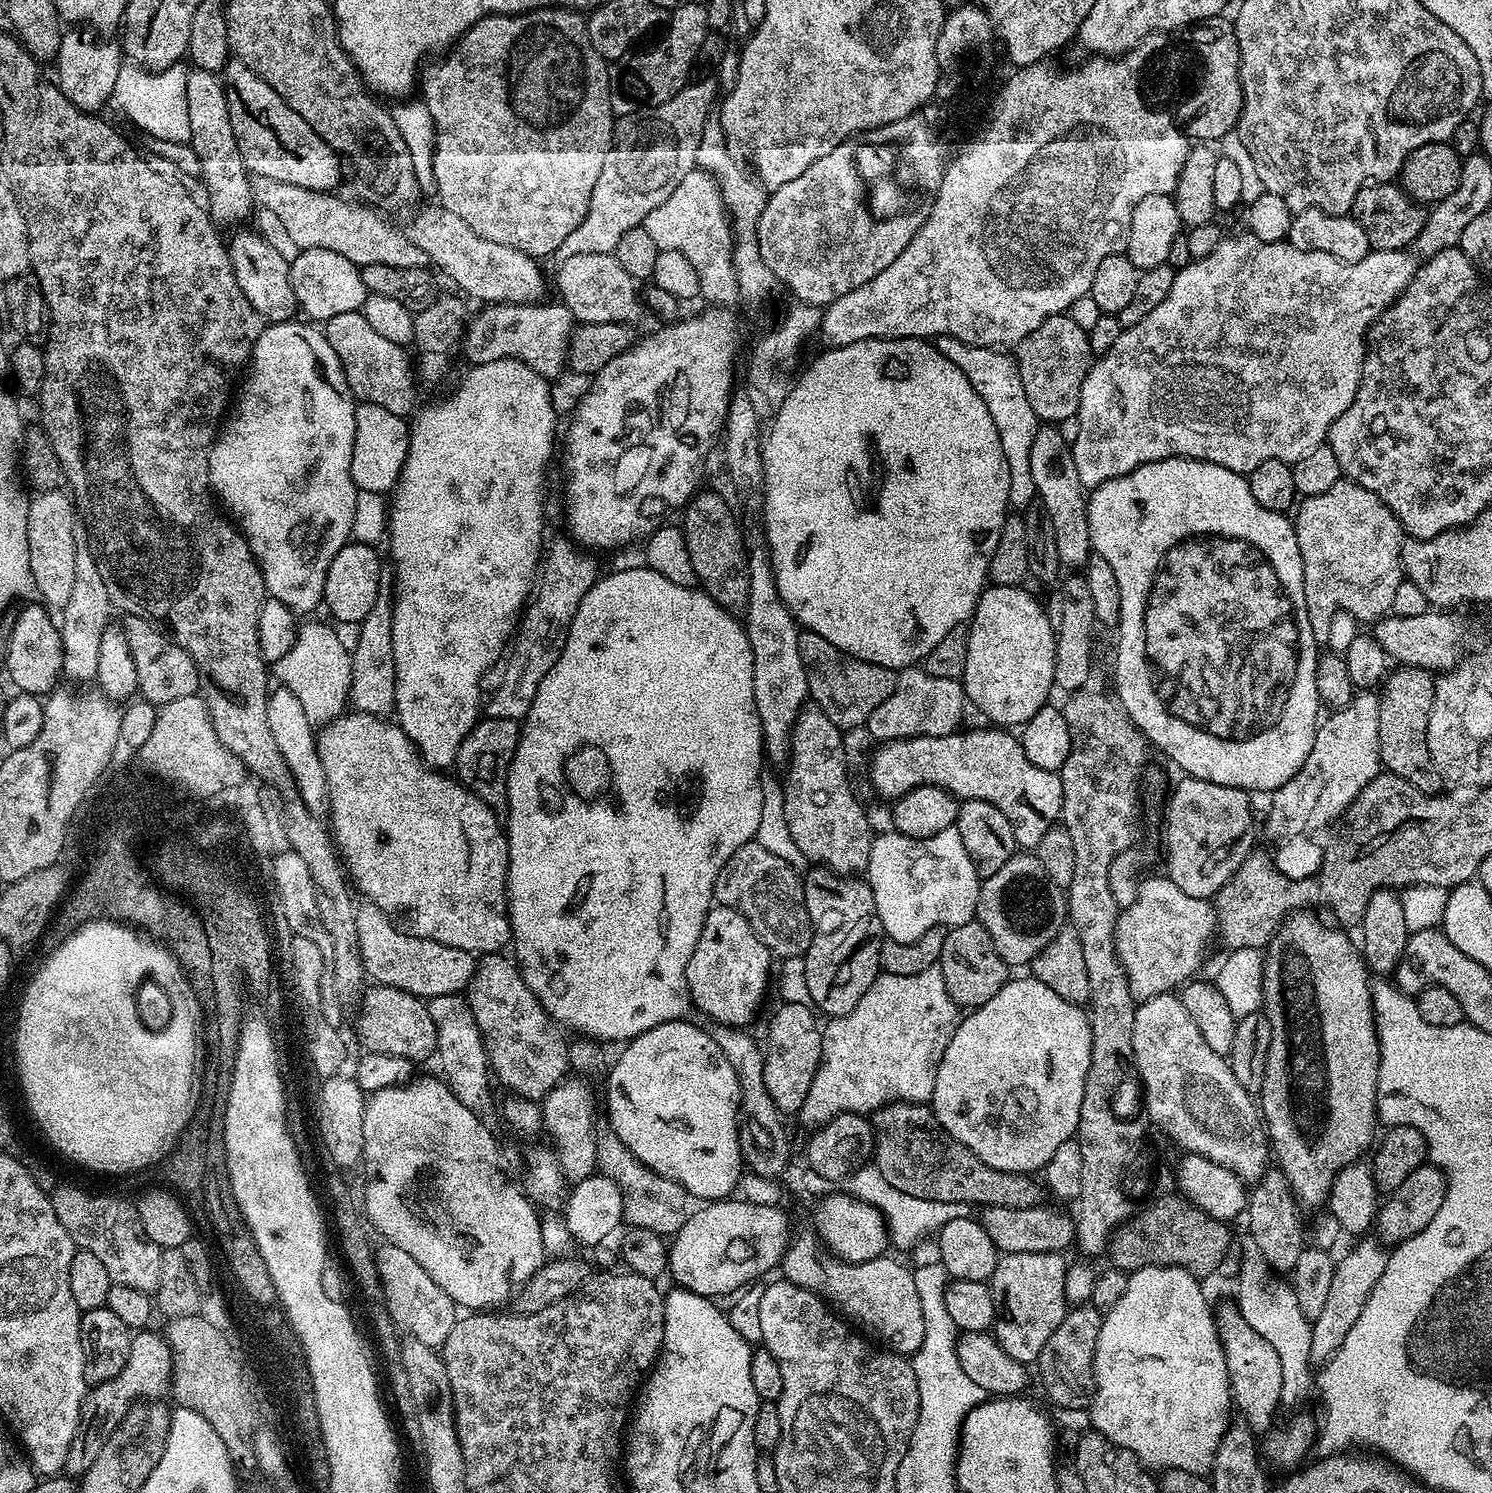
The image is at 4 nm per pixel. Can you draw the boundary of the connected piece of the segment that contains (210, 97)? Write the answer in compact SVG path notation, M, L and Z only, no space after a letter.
M191 69L186 82L186 100L191 130L190 143L202 162L204 172L200 177L201 183L204 183L207 196L213 200L210 215L216 222L244 220L254 209L253 193L249 173L242 162L237 139L230 126L223 83L213 72Z

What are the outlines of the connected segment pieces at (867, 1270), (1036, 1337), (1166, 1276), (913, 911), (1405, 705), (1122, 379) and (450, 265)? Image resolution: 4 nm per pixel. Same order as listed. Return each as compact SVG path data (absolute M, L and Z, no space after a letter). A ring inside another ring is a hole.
M795 1241L785 1252L780 1270L783 1270L781 1273L785 1279L819 1295L841 1315L854 1324L860 1324L858 1326L861 1329L866 1328L864 1330L867 1333L878 1336L881 1339L879 1341L893 1351L903 1356L916 1353L925 1340L925 1320L922 1318L921 1302L911 1269L890 1259L890 1256L858 1264L826 1258L816 1257L810 1241Z
M1058 1252L1036 1254L1004 1254L996 1261L990 1281L992 1297L996 1299L996 1340L1018 1362L1032 1366L1039 1361L1042 1346L1050 1342L1050 1334L1058 1330L1058 1322L1070 1307L1066 1298L1067 1259Z
M1171 1264L1139 1268L1137 1272L1129 1275L1126 1294L1122 1294L1122 1298L1118 1298L1118 1306L1114 1306L1109 1312L1103 1313L1102 1330L1098 1334L1094 1366L1092 1367L1096 1375L1096 1393L1093 1394L1090 1405L1090 1413L1092 1412L1091 1427L1100 1432L1110 1442L1133 1452L1139 1458L1141 1464L1151 1466L1156 1470L1177 1468L1187 1472L1207 1473L1212 1467L1216 1458L1216 1451L1226 1434L1230 1421L1233 1419L1232 1388L1228 1380L1223 1346L1220 1343L1218 1322L1212 1318L1212 1312L1208 1309L1211 1308L1210 1302L1203 1296L1200 1283L1201 1281L1190 1275L1185 1268L1173 1268Z
M953 826L934 834L934 838L921 840L887 831L873 839L866 869L884 936L894 942L914 942L931 928L973 923L982 877L966 854L958 830Z
M1396 666L1383 681L1378 714L1380 763L1395 776L1410 781L1416 788L1427 789L1428 775L1433 775L1432 759L1428 749L1428 723L1434 706L1436 682L1427 668Z
M1251 234L1225 235L1218 242L1218 246L1214 246L1214 251L1206 254L1206 258L1193 260L1185 268L1179 269L1166 298L1162 298L1162 302L1154 306L1154 310L1150 310L1150 314L1146 314L1142 322L1124 328L1118 342L1114 342L1108 353L1099 357L1089 368L1082 382L1080 395L1080 429L1076 432L1076 441L1073 439L1070 444L1074 466L1078 466L1078 478L1084 483L1085 489L1094 489L1102 482L1125 476L1138 466L1155 460L1165 460L1171 456L1185 456L1187 460L1205 460L1241 474L1254 471L1258 466L1262 466L1262 462L1281 460L1293 465L1306 458L1310 450L1327 441L1330 426L1348 409L1350 402L1354 402L1360 385L1360 375L1364 369L1368 330L1376 323L1381 312L1395 302L1416 274L1417 261L1411 255L1408 257L1408 254L1404 250L1372 250L1358 262L1348 264L1330 254L1303 252L1284 240L1266 242Z
M432 202L429 208L422 209L413 220L412 225L406 228L406 233L415 246L420 246L426 252L431 263L435 266L437 264L446 275L452 276L453 282L461 288L457 289L469 297L472 295L476 300L488 300L484 302L492 306L534 304L545 299L544 272L536 265L539 264L537 257L527 256L522 254L522 250L514 250L514 246L501 246L498 242L490 242L486 238L474 234L474 230L470 230L470 226L466 226L466 222L462 222L462 218L458 218L458 214L450 214L450 210L441 208L439 203Z

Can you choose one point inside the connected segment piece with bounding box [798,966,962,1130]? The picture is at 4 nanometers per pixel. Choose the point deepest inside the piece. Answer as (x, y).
(887, 1050)

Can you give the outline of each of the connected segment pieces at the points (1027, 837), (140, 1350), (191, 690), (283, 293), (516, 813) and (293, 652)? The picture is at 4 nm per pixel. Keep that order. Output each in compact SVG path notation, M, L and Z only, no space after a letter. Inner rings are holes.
M984 726L988 728L976 728L970 732L957 730L955 732L947 732L944 736L910 736L907 738L892 738L884 744L872 756L872 761L868 764L868 776L872 779L872 784L876 787L876 792L880 796L892 796L891 798L899 798L905 796L910 790L914 790L923 784L933 784L939 788L945 788L948 793L955 796L957 800L963 802L965 800L985 800L994 806L998 806L998 810L1002 810L1002 814L1006 814L1006 818L1010 822L1010 826L1014 830L1014 838L1017 845L1024 850L1035 850L1038 842L1042 842L1042 834L1046 834L1046 830L1052 828L1053 823L1059 821L1062 816L1062 782L1060 781L1059 772L1051 772L1044 770L1042 766L1036 766L1034 762L1030 762L1030 758L1026 758L1024 747L1020 744L1019 739L1015 735L1011 736L1011 731L1005 730L1000 726Z
M137 1331L132 1337L128 1365L113 1380L95 1385L85 1396L84 1405L80 1408L80 1431L73 1438L64 1463L64 1472L69 1477L83 1477L85 1470L94 1462L94 1458L98 1458L98 1450L102 1450L102 1446L114 1434L122 1418L132 1409L139 1392L144 1398L164 1398L164 1395L166 1397L169 1395L172 1383L172 1350L159 1331L152 1331Z
M125 615L123 619L122 631L130 646L130 656L134 658L134 670L138 670L138 692L143 699L149 704L163 706L201 691L202 677L195 662L167 631L161 630L146 616Z
M240 232L227 245L228 257L232 260L232 269L246 302L268 324L283 324L297 315L298 305L292 279L290 278L290 260L283 256L272 244L267 244L256 232Z
M641 566L641 568L624 568L624 569L622 569L622 570L621 570L621 572L612 572L612 573L610 573L610 574L609 574L609 576L604 576L604 575L601 575L601 576L600 576L600 577L599 577L599 579L597 579L597 581L596 581L596 584L595 584L595 585L594 585L594 586L590 586L590 590L586 590L586 598L582 598L582 602L581 602L581 603L580 603L580 605L579 605L579 606L578 606L578 614L574 614L574 622L570 622L570 626L569 626L569 627L568 627L568 637L567 637L567 638L566 638L566 646L565 646L565 647L564 647L564 649L563 649L563 650L562 650L562 654L561 654L561 655L560 655L560 657L559 657L559 658L558 658L558 662L554 662L554 666L550 666L550 674L546 674L546 678L542 678L542 682L541 682L541 683L540 683L540 685L539 685L539 686L538 686L538 694L534 694L534 702L533 702L533 703L532 703L532 705L531 705L531 706L530 706L530 710L529 710L529 711L528 711L528 712L527 712L527 714L525 714L525 715L524 715L524 718L523 718L523 721L522 721L522 723L521 723L521 724L520 724L520 741L519 741L519 742L518 742L518 746L517 746L517 747L516 747L516 749L515 749L515 750L514 750L514 758L513 758L513 759L512 759L512 761L511 761L511 762L510 762L510 766L509 766L509 767L508 767L508 774L507 774L507 777L506 777L506 779L507 779L507 782L508 782L508 807L507 807L507 812L506 812L506 835L507 835L507 838L508 838L508 886L507 886L507 889L506 889L506 899L507 899L507 901L508 901L508 921L509 921L509 922L510 922L510 926L511 926L511 927L512 927L512 935L511 935L511 937L510 937L510 940L511 940L511 943L512 943L512 944L513 944L513 945L514 945L514 944L515 944L515 943L516 943L516 956L515 956L515 955L514 955L514 960L515 960L515 963L516 963L516 964L517 964L517 965L518 965L518 967L519 967L519 969L520 969L520 974L521 974L521 976L523 976L523 978L524 978L524 981L525 981L525 982L526 982L526 986L528 986L528 987L529 987L529 988L530 988L530 990L531 990L531 991L532 991L532 993L533 993L533 994L534 994L534 998L536 998L536 999L537 999L537 1000L538 1000L538 1002L539 1002L539 1003L540 1003L540 1005L541 1005L541 1007L543 1007L543 1008L544 1008L544 1009L545 1009L545 1011L547 1011L547 1012L548 1012L548 1014L549 1014L549 1016L551 1016L551 1017L552 1017L552 1019L553 1019L553 1020L554 1020L554 1021L555 1021L555 1022L556 1022L556 1024L557 1024L557 1025L559 1025L559 1027L560 1027L560 1028L561 1028L561 1029L564 1029L564 1030L567 1030L567 1031L568 1031L568 1032L569 1032L569 1033L571 1033L571 1032L570 1032L570 1031L572 1031L572 1032L581 1032L581 1034L582 1034L582 1035L580 1035L580 1036L581 1036L581 1037L584 1037L584 1038L587 1038L587 1039L588 1039L588 1040L589 1040L589 1041L592 1041L592 1042L607 1042L607 1041L606 1041L606 1040L620 1040L620 1041L619 1041L619 1042L627 1042L627 1041L629 1041L629 1040L632 1040L632 1039L633 1039L633 1038L635 1038L635 1036L640 1036L640 1035L642 1035L642 1033L644 1033L644 1032L645 1032L645 1031L646 1031L646 1030L650 1030L650 1029L651 1029L651 1028L653 1028L653 1027L654 1027L654 1026L658 1026L658 1025L659 1025L659 1024L665 1024L665 1023L666 1023L666 1022L670 1022L670 1021L671 1021L671 1020L679 1020L679 1019L681 1019L681 1018L684 1018L684 1017L687 1017L687 1016L688 1016L688 1015L689 1015L689 1014L688 1014L688 1013L687 1013L687 1012L688 1012L688 1008L689 1008L689 1009L691 1009L691 1008L692 1008L692 1007L693 1007L693 1003L692 1003L692 995L691 995L691 994L690 994L690 990L689 990L689 989L688 989L688 979L687 979L687 978L686 978L686 970L687 970L687 969L688 969L688 963L689 963L689 962L690 962L690 954L694 954L694 946L698 946L698 934L702 934L702 926L703 926L703 925L704 925L704 923L705 923L705 922L706 922L706 914L707 914L707 913L708 913L708 910L709 910L709 908L711 908L711 907L713 907L713 904L714 904L714 893L715 893L715 890L716 890L716 876L717 876L717 874L718 874L718 873L719 873L719 872L720 872L720 871L721 871L721 870L722 870L722 866L726 866L726 862L727 862L727 861L728 861L728 859L729 859L729 858L730 858L730 854L734 854L734 850L738 850L738 849L739 849L739 848L741 848L741 847L742 847L742 845L743 845L743 844L750 844L750 843L753 843L753 841L755 841L755 838L756 838L756 831L757 831L757 830L758 830L758 821L760 821L760 820L761 820L761 818L762 818L762 782L761 782L761 781L760 781L760 777L761 777L761 776L763 776L763 775L765 775L765 772L766 772L766 768L764 768L764 764L765 764L765 765L766 765L766 753L765 753L765 750L764 750L764 737L763 737L763 735L762 735L762 733L761 733L761 730L760 730L760 715L759 715L759 714L758 714L758 710L757 710L757 709L756 709L756 703L755 703L755 702L754 702L754 662L753 662L753 661L752 661L752 647L751 647L751 646L750 646L750 642L749 642L749 641L748 641L748 634L747 634L747 631L746 631L746 628L745 628L745 625L744 625L744 624L743 624L743 623L741 623L741 621L740 621L740 624L739 624L739 622L738 622L738 621L736 621L736 620L739 620L739 619L737 619L737 617L736 617L736 616L735 616L735 615L733 615L733 613L731 613L731 612L727 612L727 611L726 611L726 610L725 610L725 609L724 609L724 607L723 607L723 606L721 606L721 604L719 604L719 603L718 603L718 602L714 602L714 601L713 601L713 600L711 600L711 599L710 599L710 598L709 598L709 596L708 596L708 593L707 593L707 592L705 592L705 591L703 591L703 590L701 590L701 589L700 589L700 588L699 588L699 587L694 587L694 588L687 588L687 587L686 587L686 586L674 586L674 582L670 582L670 578L662 578L662 574L658 574L658 573L657 573L657 572L655 572L655 570L654 570L654 569L653 569L653 568L650 568L650 567L647 567L647 566Z
M301 623L296 629L290 650L286 650L286 654L282 654L274 664L275 679L277 676L279 683L302 702L306 718L311 722L327 722L340 715L346 704L346 693L352 686L352 658L349 649L344 649L339 634L331 628L331 623L328 624Z

